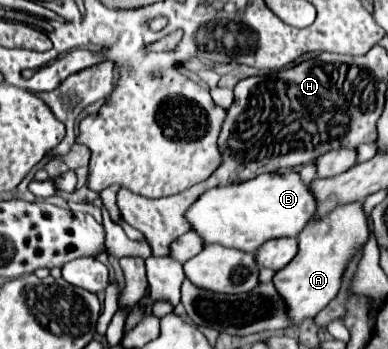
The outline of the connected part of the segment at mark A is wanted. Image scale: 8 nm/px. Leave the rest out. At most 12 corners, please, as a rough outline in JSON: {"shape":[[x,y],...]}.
{"shape":[[362,202],[336,206],[298,234],[274,286],[294,324],[342,288],[370,238]]}

